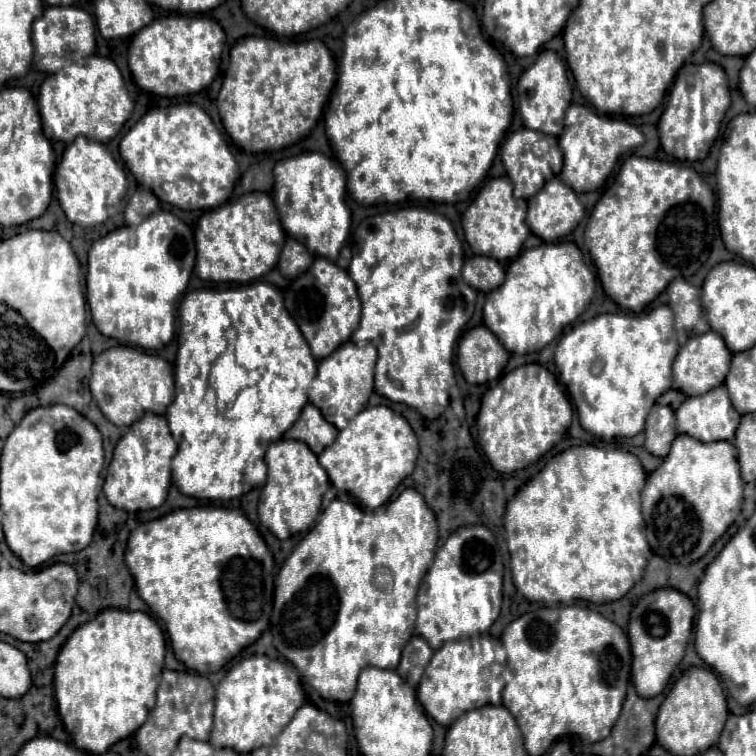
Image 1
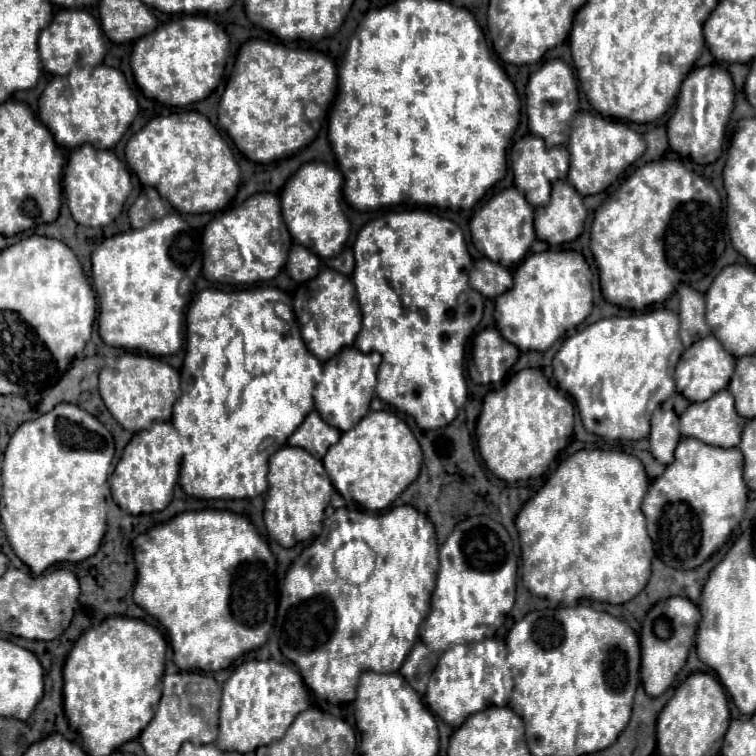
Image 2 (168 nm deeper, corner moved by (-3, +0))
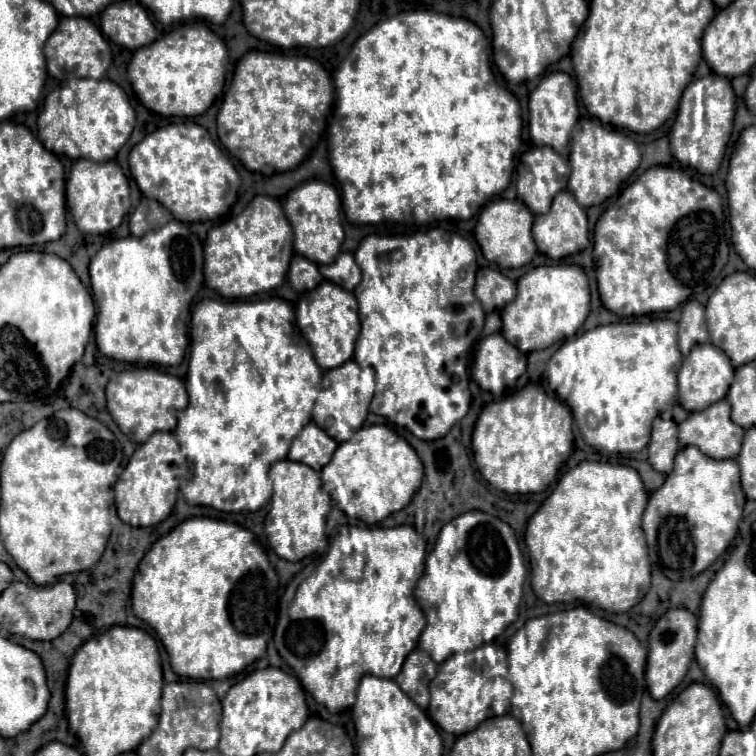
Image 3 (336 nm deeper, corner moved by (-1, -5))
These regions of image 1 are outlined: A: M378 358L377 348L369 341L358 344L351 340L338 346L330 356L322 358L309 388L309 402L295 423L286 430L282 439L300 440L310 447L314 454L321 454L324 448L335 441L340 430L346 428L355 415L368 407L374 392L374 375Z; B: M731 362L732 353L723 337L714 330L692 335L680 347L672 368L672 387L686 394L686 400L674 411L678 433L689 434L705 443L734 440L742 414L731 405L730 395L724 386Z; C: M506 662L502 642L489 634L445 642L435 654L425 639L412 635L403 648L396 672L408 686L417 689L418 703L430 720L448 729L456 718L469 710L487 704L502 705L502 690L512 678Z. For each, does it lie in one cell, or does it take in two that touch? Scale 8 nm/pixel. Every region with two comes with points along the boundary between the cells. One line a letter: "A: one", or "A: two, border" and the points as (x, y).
A: two, border (310, 404), (312, 403), (339, 430)
B: two, border (723, 385), (716, 385), (704, 393), (686, 397)
C: two, border (432, 653), (423, 671), (416, 688)

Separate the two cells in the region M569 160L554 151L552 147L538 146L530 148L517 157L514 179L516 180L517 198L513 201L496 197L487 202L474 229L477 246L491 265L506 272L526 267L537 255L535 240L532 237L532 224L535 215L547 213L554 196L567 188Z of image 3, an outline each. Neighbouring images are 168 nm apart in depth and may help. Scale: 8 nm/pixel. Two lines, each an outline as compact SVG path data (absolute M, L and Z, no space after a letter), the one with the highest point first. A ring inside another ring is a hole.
M552 147L530 148L521 156L519 155L516 161L514 179L518 200L525 203L525 207L528 207L535 215L547 213L554 196L567 188L569 172L571 172L571 168L568 158L558 154Z
M496 197L487 202L474 229L474 238L477 246L491 265L506 272L516 268L526 267L537 255L535 240L532 237L532 224L535 222L535 213L532 213L518 198L513 201Z

